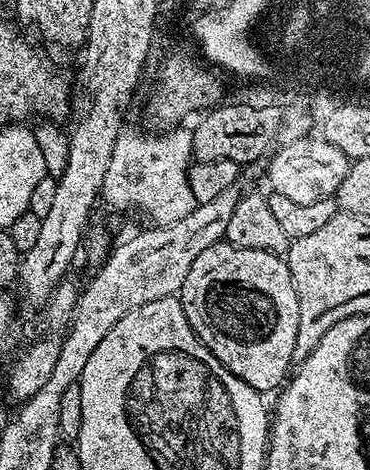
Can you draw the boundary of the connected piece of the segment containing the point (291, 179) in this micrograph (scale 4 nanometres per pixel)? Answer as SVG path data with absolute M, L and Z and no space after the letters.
M307 135L288 144L281 144L271 154L272 162L268 165L268 189L278 195L286 195L286 199L291 199L293 203L318 203L318 199L326 199L327 197L335 197L338 186L342 183L342 179L346 179L346 171L348 170L350 160L347 155L343 154L338 147L334 147L333 143L324 141L323 136Z

